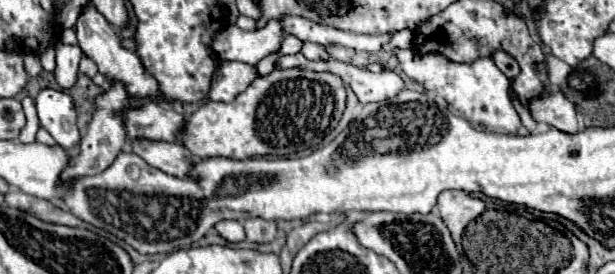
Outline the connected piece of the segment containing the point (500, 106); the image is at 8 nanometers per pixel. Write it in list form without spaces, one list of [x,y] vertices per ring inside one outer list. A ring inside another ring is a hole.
[[[398,49],[396,51],[400,59],[402,71],[416,79],[420,85],[424,85],[426,91],[432,91],[440,95],[452,109],[460,111],[472,125],[484,127],[488,131],[518,131],[520,129],[520,117],[510,101],[508,89],[510,81],[508,77],[494,65],[492,59],[478,59],[470,65],[466,63],[450,63],[448,59],[442,59],[442,55],[424,55],[418,57],[414,49]]]

